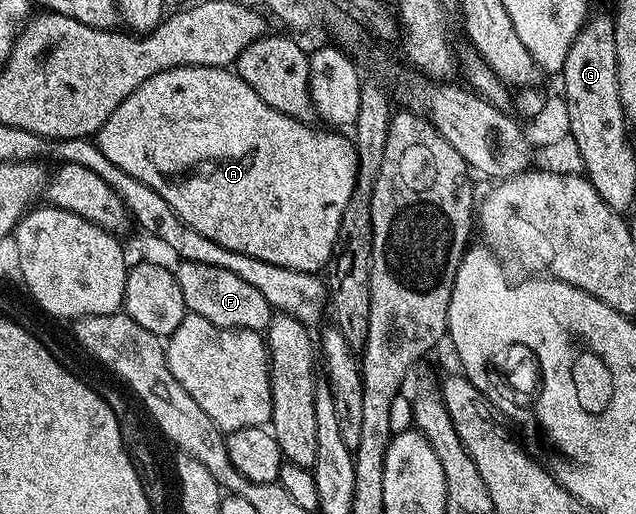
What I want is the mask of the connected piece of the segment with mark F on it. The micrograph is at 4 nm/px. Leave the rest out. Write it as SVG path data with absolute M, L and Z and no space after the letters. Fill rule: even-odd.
M178 262L175 274L179 289L183 289L183 301L186 312L207 317L217 327L242 327L248 331L264 332L275 311L267 298L259 293L255 286L249 285L235 273L227 269L215 268L213 265Z

